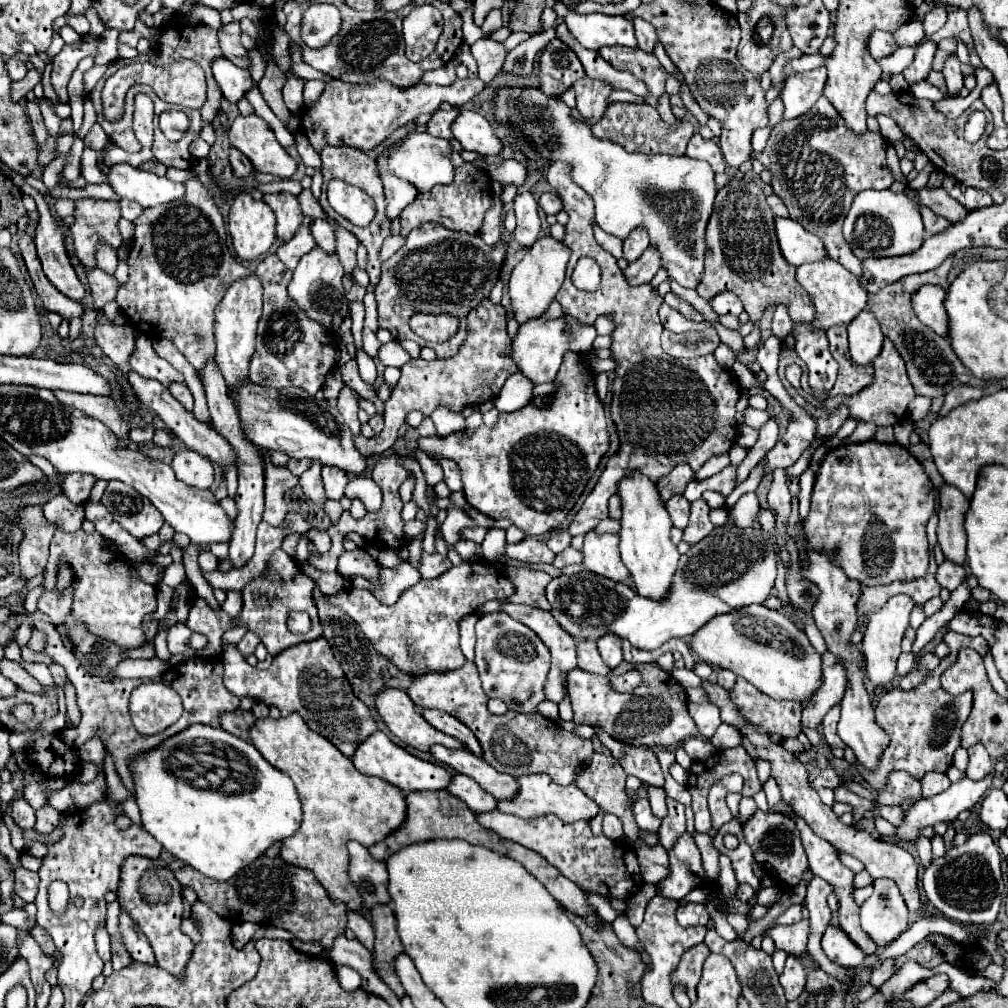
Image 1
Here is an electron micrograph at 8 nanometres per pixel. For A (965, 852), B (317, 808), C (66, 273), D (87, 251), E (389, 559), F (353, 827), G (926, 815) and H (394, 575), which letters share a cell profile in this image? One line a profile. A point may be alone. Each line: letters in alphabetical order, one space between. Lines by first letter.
A
B F
C
D
E
G
H

